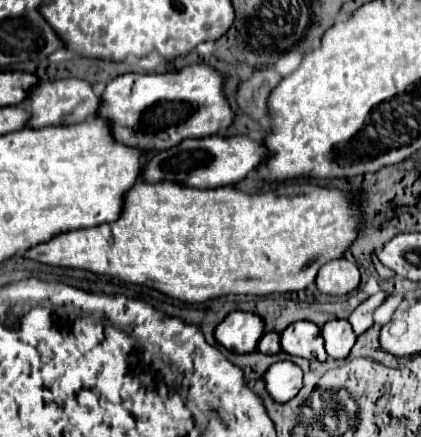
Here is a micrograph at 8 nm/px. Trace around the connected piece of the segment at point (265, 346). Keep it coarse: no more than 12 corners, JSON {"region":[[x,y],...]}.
{"region":[[265,333],[257,345],[261,353],[281,351],[279,335]]}

